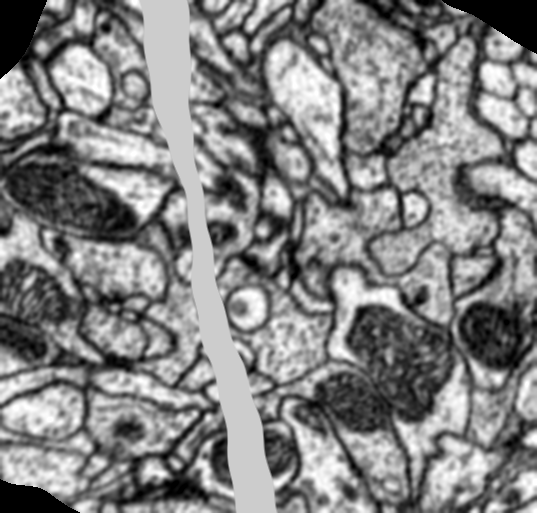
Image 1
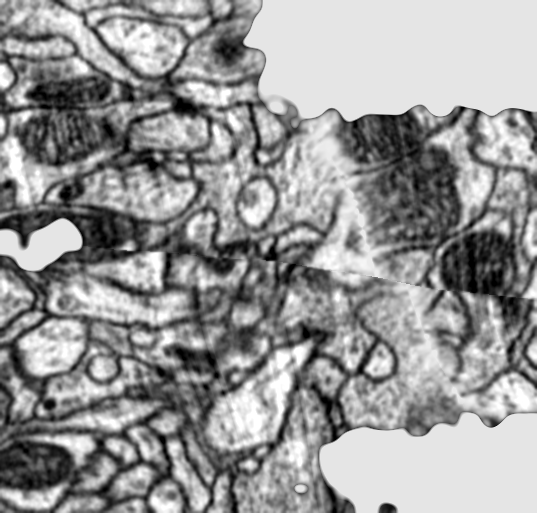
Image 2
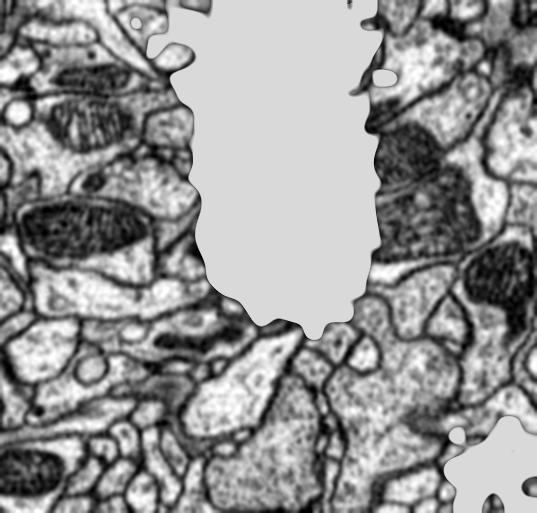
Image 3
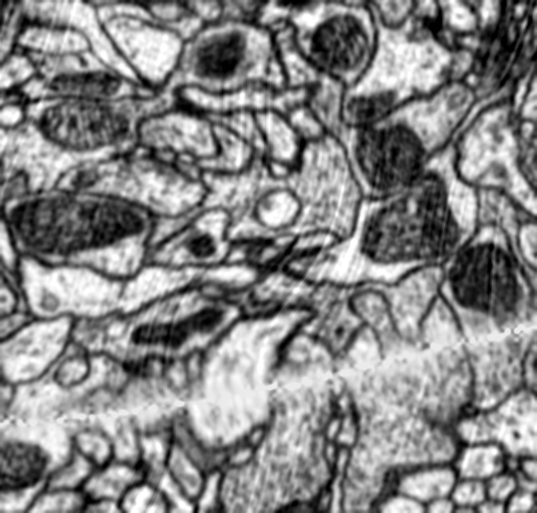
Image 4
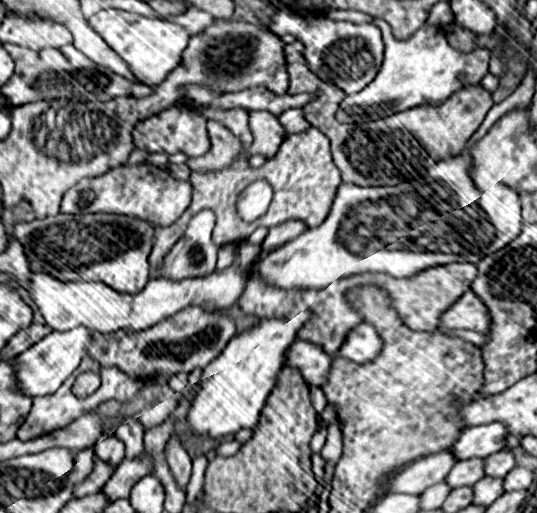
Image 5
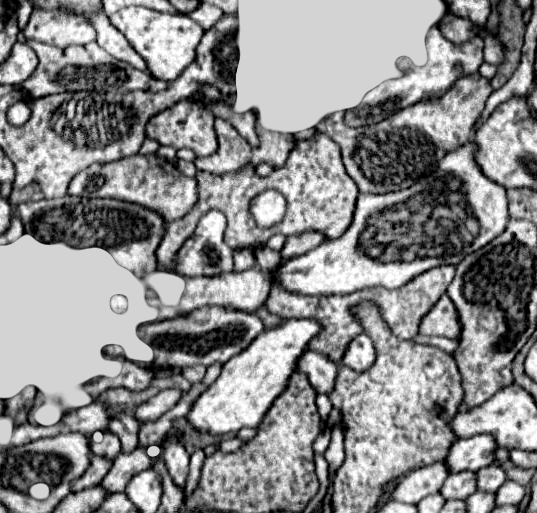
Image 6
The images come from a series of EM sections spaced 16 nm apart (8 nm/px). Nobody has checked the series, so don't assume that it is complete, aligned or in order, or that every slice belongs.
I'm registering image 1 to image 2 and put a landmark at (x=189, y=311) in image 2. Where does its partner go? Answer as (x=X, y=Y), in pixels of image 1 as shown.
(x=224, y=177)

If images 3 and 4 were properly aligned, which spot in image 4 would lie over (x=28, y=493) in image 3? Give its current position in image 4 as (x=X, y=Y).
(x=7, y=488)

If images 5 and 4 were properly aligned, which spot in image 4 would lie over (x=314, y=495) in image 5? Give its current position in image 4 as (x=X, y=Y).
(x=327, y=482)

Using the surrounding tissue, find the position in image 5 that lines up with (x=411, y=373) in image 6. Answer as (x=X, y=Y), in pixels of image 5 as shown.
(x=425, y=364)

